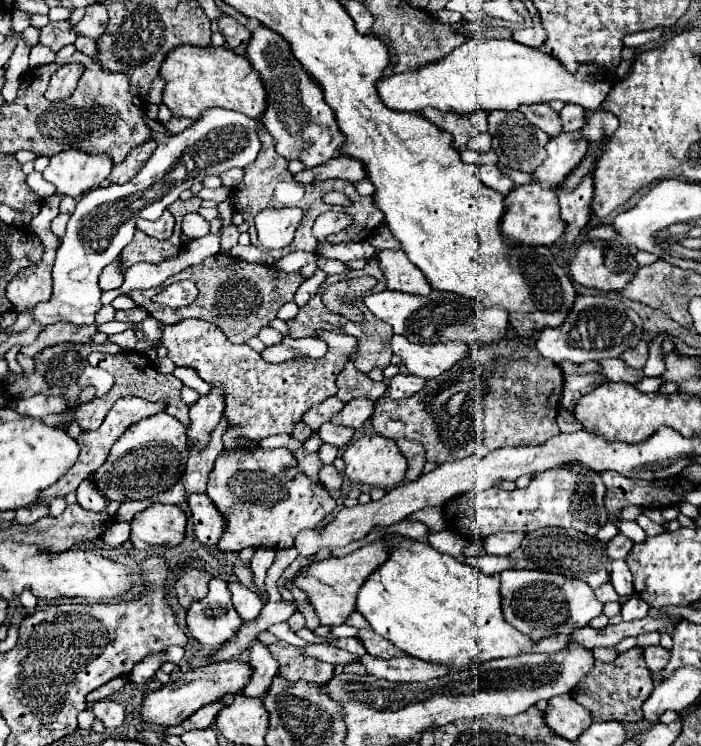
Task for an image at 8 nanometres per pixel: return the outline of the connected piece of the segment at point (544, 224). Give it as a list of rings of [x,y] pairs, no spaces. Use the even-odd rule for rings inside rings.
[[[539,182],[515,186],[505,196],[505,216],[501,220],[501,232],[505,234],[509,244],[527,244],[527,246],[555,244],[565,232],[565,222],[559,216],[557,194],[551,188],[547,188],[547,184]]]

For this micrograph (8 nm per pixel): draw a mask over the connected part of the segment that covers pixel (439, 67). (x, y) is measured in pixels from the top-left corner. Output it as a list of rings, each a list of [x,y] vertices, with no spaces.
[[[471,38],[435,64],[379,80],[377,92],[391,110],[421,114],[423,108],[431,106],[443,112],[473,114],[479,106],[485,110],[517,110],[523,104],[551,100],[573,102],[585,110],[595,110],[601,106],[611,86],[613,80],[603,76],[599,68],[591,72],[591,66],[583,64],[579,72],[571,74],[555,60],[555,56],[539,48],[527,48],[515,40]]]

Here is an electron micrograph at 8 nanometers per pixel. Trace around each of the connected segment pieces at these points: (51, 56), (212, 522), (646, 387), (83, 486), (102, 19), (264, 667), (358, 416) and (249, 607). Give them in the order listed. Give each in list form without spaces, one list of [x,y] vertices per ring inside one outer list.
[[[37,44],[29,54],[29,67],[36,68],[54,62],[56,54],[49,48]]]
[[[193,494],[187,502],[193,512],[193,526],[199,542],[207,546],[217,546],[219,536],[223,536],[225,520],[223,516],[219,516],[219,510],[215,508],[213,500],[207,494]]]
[[[643,377],[643,379],[634,386],[643,393],[655,393],[662,384],[663,380],[661,378]]]
[[[89,474],[89,476],[79,484],[79,488],[77,488],[77,502],[83,504],[83,508],[87,508],[87,510],[97,510],[97,512],[101,512],[101,510],[105,508],[105,500],[103,500],[101,492],[99,492],[97,486],[95,486],[93,474]]]
[[[91,4],[81,22],[75,24],[77,36],[87,36],[91,40],[99,40],[107,28],[107,8],[103,4]]]
[[[257,640],[247,656],[247,664],[251,664],[251,680],[243,688],[243,694],[251,698],[263,698],[271,686],[273,676],[277,674],[277,660],[269,654],[267,646]]]
[[[355,398],[351,402],[345,404],[345,408],[333,416],[333,424],[341,424],[341,426],[349,426],[349,428],[361,428],[365,424],[365,420],[371,418],[375,410],[375,402],[371,402],[369,398]]]
[[[229,584],[229,590],[233,596],[233,606],[243,620],[253,620],[255,616],[259,616],[263,602],[259,600],[259,596],[255,592],[251,592],[249,588],[245,588],[241,584]]]

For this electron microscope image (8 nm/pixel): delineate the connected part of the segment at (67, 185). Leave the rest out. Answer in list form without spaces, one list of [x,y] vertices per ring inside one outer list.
[[[65,150],[51,156],[49,166],[43,170],[43,178],[57,188],[59,196],[81,196],[85,190],[97,188],[103,180],[107,180],[113,168],[113,158],[109,154],[89,154],[83,150]]]

